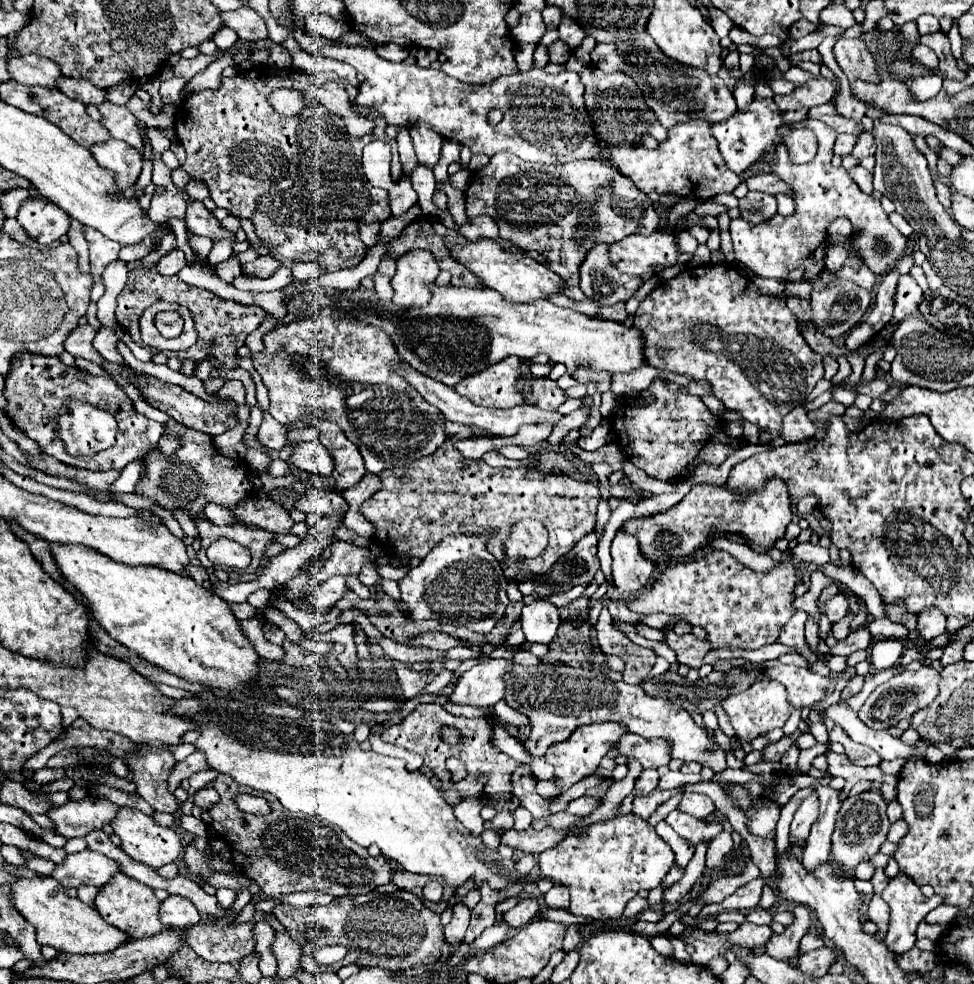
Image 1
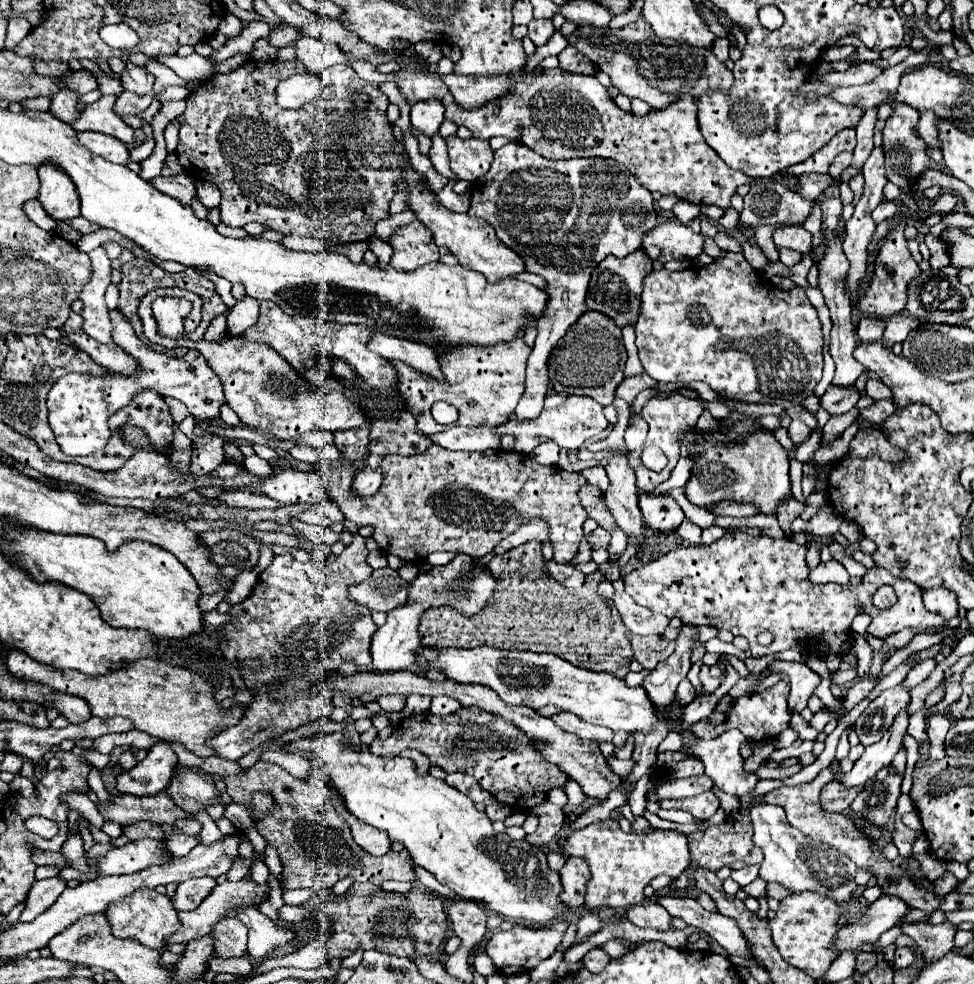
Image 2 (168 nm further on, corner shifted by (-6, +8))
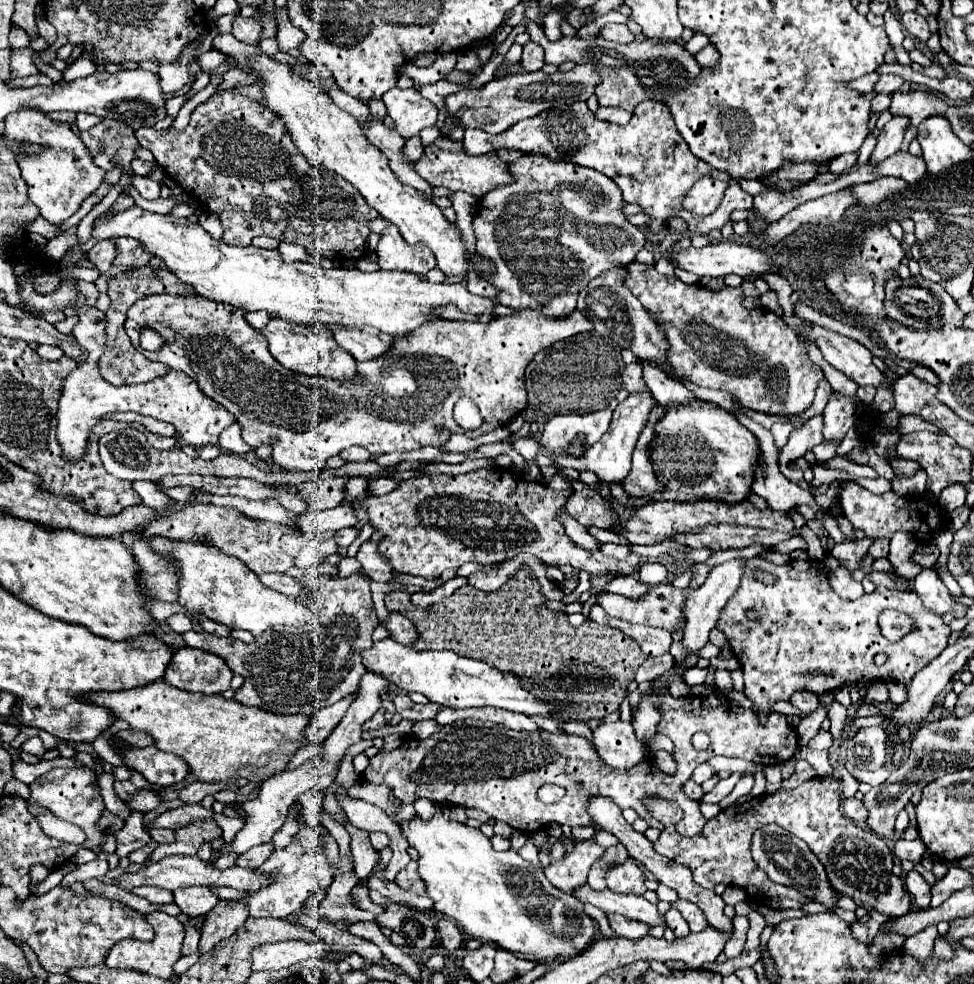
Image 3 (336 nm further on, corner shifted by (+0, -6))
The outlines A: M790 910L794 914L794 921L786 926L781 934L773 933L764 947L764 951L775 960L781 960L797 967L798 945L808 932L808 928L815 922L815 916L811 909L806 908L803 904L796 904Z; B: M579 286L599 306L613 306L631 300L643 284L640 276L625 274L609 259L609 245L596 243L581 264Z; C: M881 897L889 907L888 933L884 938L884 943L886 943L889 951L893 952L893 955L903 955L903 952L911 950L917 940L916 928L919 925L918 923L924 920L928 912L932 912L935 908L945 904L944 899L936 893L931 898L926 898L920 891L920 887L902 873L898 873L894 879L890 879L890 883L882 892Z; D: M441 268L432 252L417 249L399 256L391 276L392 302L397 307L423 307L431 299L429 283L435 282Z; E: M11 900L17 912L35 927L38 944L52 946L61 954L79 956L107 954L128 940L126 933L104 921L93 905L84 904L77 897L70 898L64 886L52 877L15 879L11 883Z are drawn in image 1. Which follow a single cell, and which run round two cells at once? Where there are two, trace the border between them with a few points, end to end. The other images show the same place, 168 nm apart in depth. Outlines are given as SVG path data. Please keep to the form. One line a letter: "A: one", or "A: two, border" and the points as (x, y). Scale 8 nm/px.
A: one
B: one
C: one
D: one
E: one

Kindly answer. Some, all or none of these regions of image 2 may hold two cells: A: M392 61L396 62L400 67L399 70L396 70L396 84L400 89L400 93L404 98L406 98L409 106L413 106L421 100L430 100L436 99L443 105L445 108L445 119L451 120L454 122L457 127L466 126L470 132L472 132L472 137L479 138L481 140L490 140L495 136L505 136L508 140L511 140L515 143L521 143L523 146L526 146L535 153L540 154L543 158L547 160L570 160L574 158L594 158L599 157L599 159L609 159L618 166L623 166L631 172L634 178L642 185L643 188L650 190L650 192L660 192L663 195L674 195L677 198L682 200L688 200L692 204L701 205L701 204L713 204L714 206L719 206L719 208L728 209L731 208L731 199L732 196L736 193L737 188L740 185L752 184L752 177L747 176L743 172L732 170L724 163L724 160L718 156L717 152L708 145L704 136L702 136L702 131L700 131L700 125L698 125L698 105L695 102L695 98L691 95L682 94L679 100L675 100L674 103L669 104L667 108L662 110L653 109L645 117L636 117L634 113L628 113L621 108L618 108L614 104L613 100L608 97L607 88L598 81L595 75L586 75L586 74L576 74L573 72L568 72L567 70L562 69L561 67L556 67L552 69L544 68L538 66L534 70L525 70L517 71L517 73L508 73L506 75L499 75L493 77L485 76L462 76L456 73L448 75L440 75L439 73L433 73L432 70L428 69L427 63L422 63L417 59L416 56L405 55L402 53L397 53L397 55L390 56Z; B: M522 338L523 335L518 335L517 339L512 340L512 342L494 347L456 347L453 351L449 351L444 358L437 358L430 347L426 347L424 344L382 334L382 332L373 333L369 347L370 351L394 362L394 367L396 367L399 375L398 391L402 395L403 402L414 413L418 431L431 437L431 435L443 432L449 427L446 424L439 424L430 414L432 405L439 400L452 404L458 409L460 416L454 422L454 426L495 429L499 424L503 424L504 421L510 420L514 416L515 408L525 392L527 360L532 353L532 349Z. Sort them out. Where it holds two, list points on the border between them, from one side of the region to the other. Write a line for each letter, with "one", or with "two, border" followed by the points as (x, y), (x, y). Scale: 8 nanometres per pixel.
A: two, border (511, 74), (505, 94), (471, 108), (463, 107), (453, 98), (442, 79), (443, 75)
B: two, border (438, 358), (437, 361), (444, 377), (443, 382), (439, 382), (405, 363), (394, 362)

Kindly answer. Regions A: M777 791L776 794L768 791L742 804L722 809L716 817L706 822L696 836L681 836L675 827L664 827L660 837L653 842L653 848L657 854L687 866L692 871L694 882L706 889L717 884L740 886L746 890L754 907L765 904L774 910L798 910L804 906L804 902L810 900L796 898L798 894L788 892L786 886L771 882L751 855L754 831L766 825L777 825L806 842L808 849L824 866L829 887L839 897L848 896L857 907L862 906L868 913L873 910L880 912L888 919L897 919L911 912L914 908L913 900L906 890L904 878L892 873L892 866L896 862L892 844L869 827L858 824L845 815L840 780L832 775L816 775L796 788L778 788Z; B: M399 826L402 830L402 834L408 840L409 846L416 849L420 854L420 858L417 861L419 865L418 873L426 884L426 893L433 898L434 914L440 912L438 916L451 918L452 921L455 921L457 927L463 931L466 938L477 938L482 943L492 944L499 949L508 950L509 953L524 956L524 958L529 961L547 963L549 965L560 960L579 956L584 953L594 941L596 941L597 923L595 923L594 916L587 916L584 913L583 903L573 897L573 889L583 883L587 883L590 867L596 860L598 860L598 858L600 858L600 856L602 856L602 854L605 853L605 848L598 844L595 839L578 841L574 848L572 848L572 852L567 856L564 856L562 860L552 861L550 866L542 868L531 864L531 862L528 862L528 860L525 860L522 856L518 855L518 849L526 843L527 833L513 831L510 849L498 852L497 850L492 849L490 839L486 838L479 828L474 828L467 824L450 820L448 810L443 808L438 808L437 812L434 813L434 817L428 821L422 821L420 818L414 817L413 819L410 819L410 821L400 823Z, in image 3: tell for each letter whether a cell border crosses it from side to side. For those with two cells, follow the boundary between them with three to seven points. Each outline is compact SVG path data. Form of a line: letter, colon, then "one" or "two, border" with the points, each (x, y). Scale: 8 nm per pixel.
A: one
B: two, border (543, 868), (541, 870), (544, 875), (556, 887), (572, 894)

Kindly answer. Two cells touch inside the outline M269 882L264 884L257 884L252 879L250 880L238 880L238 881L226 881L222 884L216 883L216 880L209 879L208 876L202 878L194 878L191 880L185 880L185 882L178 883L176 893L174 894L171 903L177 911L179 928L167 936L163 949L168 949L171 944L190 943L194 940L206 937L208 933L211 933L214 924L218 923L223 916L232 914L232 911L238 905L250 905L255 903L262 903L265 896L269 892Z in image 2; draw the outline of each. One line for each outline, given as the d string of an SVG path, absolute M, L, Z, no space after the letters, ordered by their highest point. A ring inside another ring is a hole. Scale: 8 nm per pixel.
M208 876L178 883L176 893L171 900L172 907L177 912L194 910L210 895L216 885L216 880L209 879Z
M252 879L250 880L238 880L238 881L226 881L222 884L216 885L213 888L210 895L202 901L202 904L195 908L194 910L177 912L179 928L167 936L165 943L163 944L163 949L168 949L171 944L180 943L190 943L194 940L206 937L208 933L211 933L214 924L218 923L223 916L232 914L232 911L238 905L250 905L253 906L255 903L262 903L265 896L269 892L269 882L266 881L264 884L257 884Z

